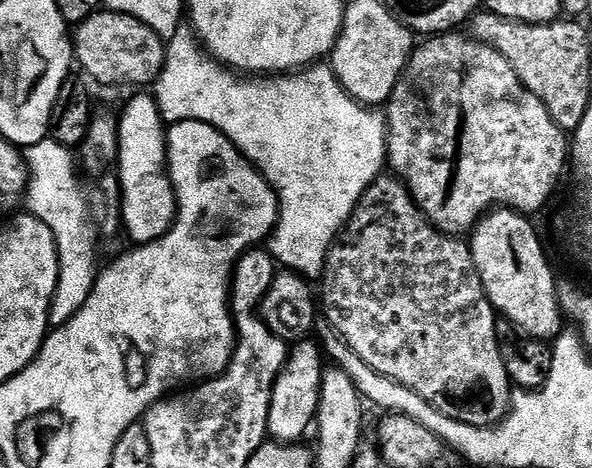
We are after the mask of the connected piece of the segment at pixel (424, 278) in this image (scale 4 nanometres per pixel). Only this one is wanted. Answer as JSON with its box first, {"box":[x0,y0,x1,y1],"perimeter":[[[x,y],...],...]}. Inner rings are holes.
{"box":[324,170,506,423],"perimeter":[[[389,170],[381,174],[379,179],[374,179],[372,184],[364,191],[364,196],[358,201],[354,213],[348,219],[347,225],[340,232],[335,243],[328,250],[328,259],[324,262],[324,319],[337,330],[341,339],[370,367],[379,374],[385,375],[398,385],[406,385],[414,393],[418,393],[424,400],[441,415],[449,415],[462,421],[477,423],[490,418],[500,406],[500,400],[506,390],[506,376],[502,361],[498,361],[498,349],[494,349],[492,329],[493,304],[484,287],[480,283],[480,274],[476,268],[474,257],[470,253],[468,244],[468,231],[452,230],[441,227],[435,222],[425,208],[416,203],[412,198],[412,189],[402,174]]]}

